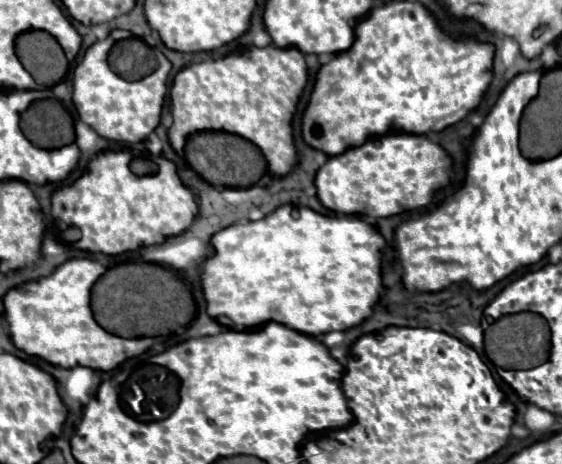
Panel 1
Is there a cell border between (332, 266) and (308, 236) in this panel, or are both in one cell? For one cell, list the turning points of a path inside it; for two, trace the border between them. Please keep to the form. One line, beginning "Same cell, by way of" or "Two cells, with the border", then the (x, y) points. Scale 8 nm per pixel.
Same cell, by way of (323, 254)

